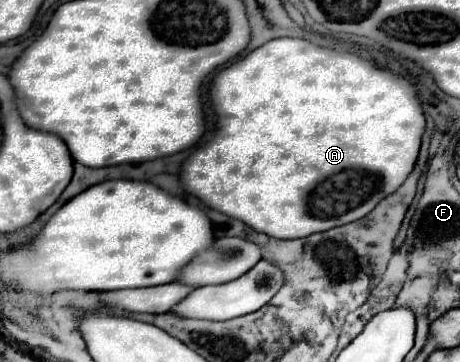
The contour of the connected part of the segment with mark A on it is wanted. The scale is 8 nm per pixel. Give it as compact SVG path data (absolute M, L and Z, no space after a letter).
M277 38L255 48L243 60L227 66L213 78L210 95L217 116L217 127L209 140L181 164L179 182L183 190L197 196L205 206L221 214L227 214L235 220L241 220L243 224L247 224L257 232L263 232L273 238L285 238L285 240L305 238L315 232L325 232L329 228L337 228L367 216L385 196L393 194L403 184L403 180L411 174L419 154L421 136L425 130L421 104L417 100L413 86L405 78L391 74L389 70L377 68L355 54L347 54L347 52L339 54L335 50L323 50L299 38Z

